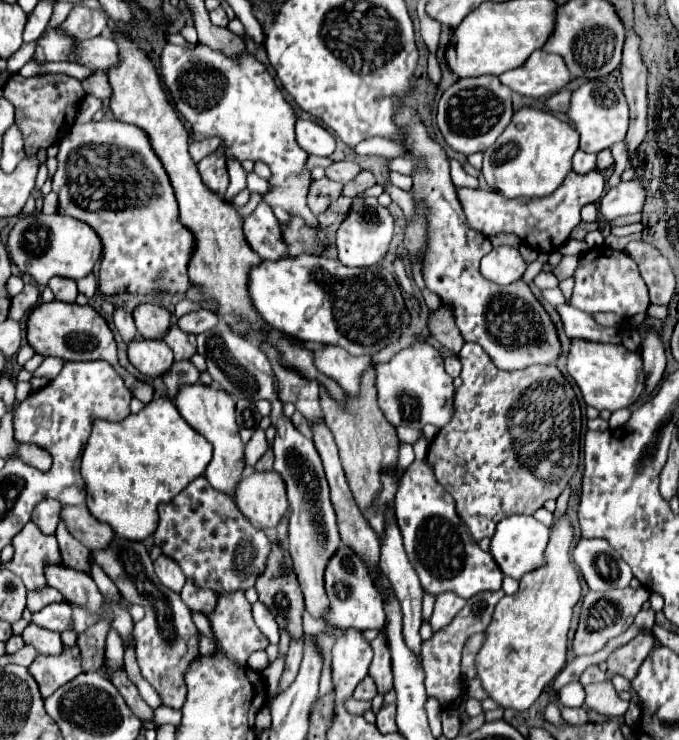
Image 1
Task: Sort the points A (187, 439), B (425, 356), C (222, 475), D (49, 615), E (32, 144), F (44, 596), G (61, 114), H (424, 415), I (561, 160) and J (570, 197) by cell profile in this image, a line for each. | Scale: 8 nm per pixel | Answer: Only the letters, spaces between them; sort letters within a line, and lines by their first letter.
A
B H
C
D
E G
F
I
J

